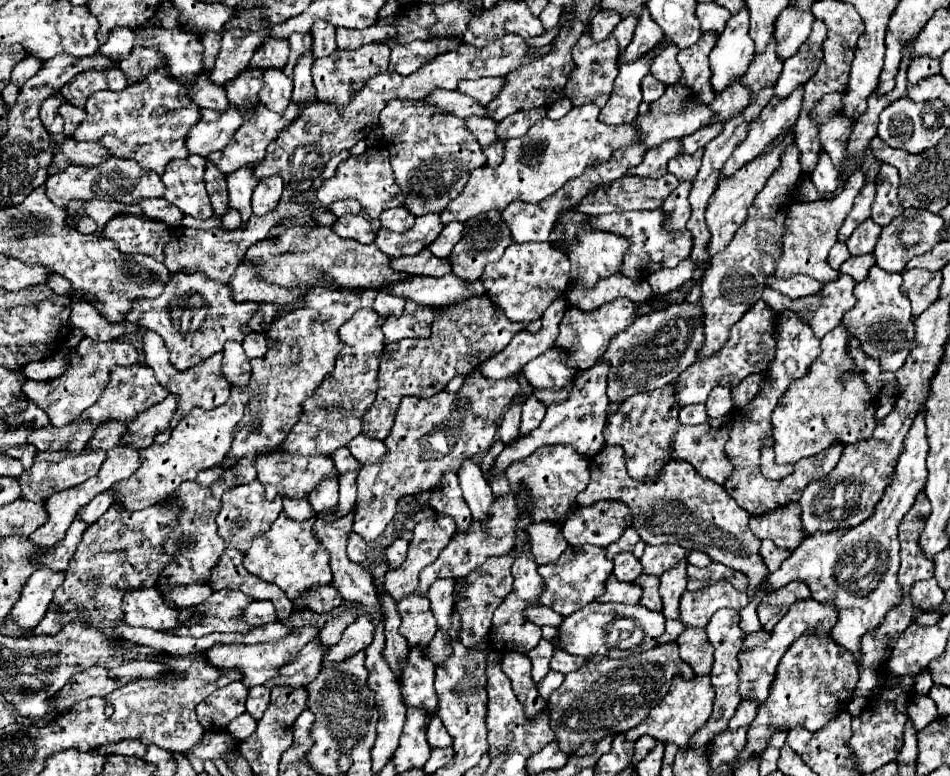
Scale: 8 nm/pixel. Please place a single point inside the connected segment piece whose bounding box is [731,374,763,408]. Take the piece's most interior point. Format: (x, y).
(742, 393)

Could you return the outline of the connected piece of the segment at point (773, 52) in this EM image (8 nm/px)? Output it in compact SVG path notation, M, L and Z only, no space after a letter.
M775 36L769 40L769 44L765 46L765 50L761 54L755 54L747 74L743 76L747 80L747 86L757 92L759 88L763 88L765 84L775 84L775 80L779 78L779 72L783 68L783 62L777 56L777 40Z

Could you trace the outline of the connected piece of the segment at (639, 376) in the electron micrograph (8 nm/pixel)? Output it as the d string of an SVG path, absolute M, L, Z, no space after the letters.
M681 302L673 304L671 308L641 316L635 320L635 324L631 324L631 328L619 332L619 336L611 340L607 352L603 354L603 358L611 364L607 388L609 400L623 402L633 394L663 388L697 360L703 340L703 316L699 304Z

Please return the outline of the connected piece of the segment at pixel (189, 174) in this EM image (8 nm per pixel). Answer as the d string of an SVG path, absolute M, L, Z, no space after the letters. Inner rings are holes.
M191 154L171 160L163 174L165 198L193 218L211 218L213 208L203 184L203 158Z

